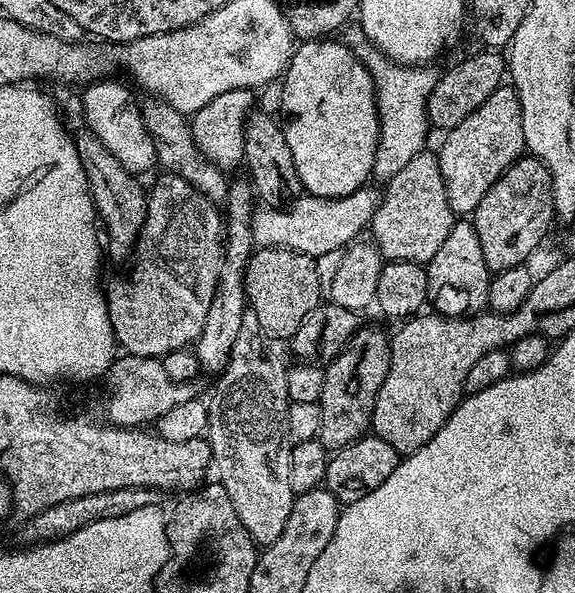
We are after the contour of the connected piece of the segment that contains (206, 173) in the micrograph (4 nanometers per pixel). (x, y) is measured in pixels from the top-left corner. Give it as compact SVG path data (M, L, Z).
M151 96L141 101L143 122L150 132L155 146L159 167L167 173L177 172L187 183L198 188L200 192L212 202L222 204L228 195L229 181L225 171L218 169L211 161L204 157L193 138L189 119L165 102Z

